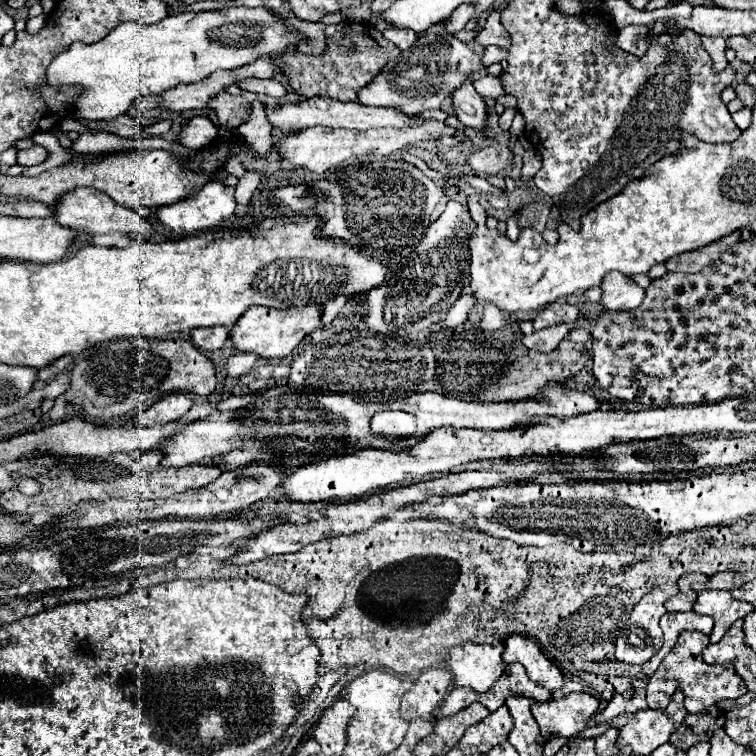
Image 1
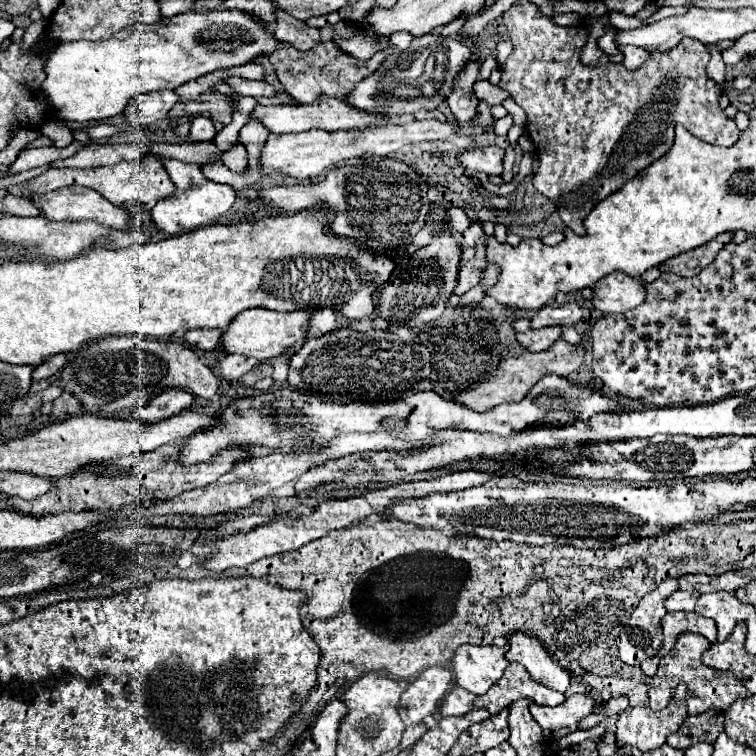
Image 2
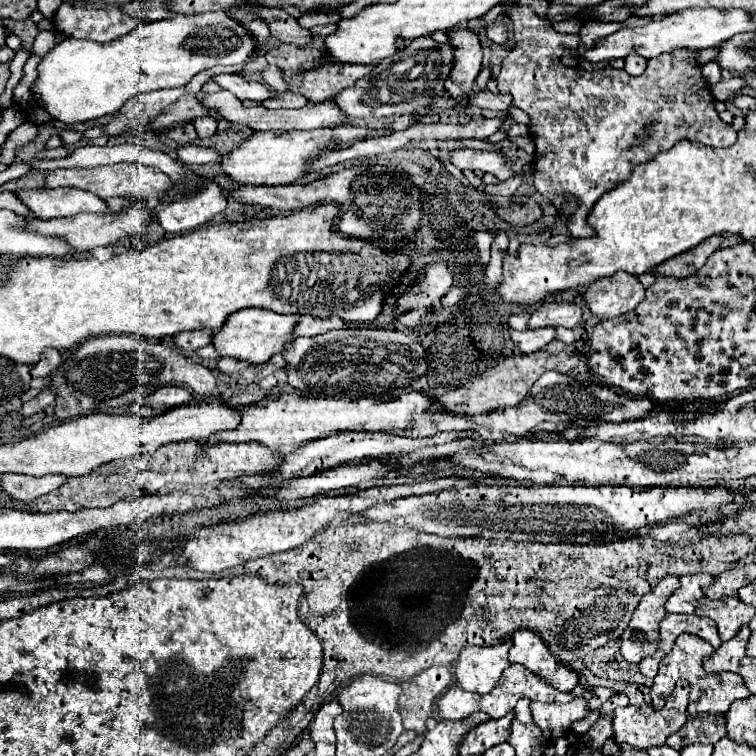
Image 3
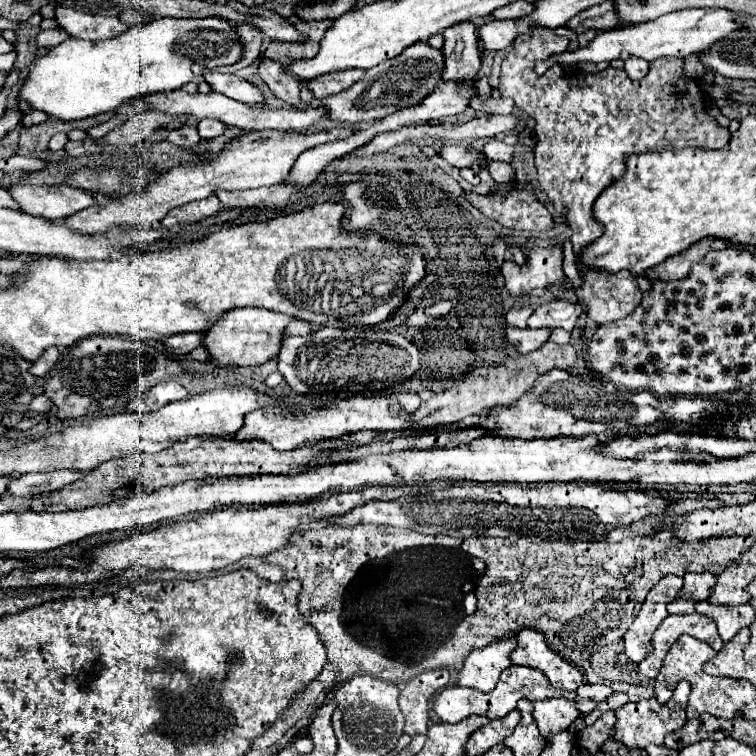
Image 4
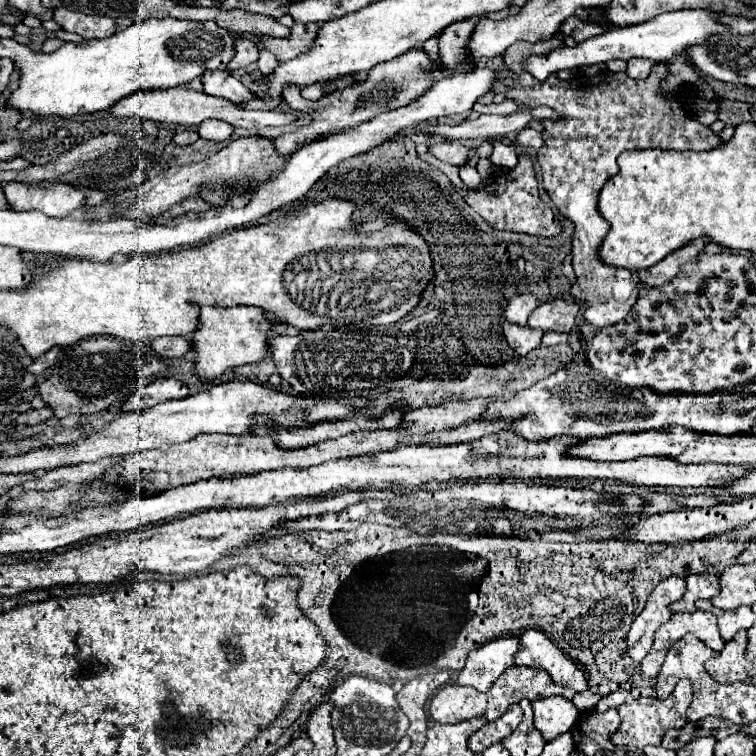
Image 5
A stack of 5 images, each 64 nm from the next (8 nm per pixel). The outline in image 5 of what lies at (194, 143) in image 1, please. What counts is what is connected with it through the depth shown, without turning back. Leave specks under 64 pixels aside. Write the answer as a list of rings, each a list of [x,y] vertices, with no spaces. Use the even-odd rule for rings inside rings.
[[[206,120],[198,126],[198,134],[200,138],[206,140],[214,140],[214,142],[224,142],[232,136],[234,128],[228,122],[220,122],[220,120]]]

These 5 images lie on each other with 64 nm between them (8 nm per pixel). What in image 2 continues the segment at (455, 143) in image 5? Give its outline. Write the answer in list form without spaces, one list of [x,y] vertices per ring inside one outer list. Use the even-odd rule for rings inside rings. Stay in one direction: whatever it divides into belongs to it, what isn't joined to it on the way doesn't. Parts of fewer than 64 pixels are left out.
[[[498,146],[474,148],[474,150],[462,152],[462,154],[458,156],[458,160],[460,160],[460,164],[462,164],[466,170],[476,170],[476,172],[500,176],[500,174],[502,174],[504,150],[500,150]]]

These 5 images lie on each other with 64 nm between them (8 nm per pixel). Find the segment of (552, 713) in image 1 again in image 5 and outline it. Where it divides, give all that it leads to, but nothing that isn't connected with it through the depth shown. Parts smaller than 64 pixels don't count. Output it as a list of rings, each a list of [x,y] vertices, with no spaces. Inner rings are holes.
[[[562,696],[534,700],[532,708],[534,708],[534,726],[544,740],[554,740],[556,736],[568,732],[578,718],[576,706]]]

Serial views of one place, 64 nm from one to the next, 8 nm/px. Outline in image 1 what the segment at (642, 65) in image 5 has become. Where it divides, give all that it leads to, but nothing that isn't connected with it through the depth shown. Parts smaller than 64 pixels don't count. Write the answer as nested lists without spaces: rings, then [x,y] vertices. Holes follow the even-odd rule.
[[[626,26],[618,32],[616,46],[632,56],[642,56],[644,50],[648,50],[648,40],[646,40],[646,26]]]

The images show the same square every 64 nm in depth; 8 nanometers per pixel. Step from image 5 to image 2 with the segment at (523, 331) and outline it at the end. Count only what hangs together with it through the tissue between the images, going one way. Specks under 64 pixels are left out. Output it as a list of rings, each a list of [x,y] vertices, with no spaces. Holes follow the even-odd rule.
[[[548,326],[548,328],[516,334],[516,340],[528,352],[542,352],[542,350],[550,348],[560,338],[560,332],[562,332],[560,326]]]

